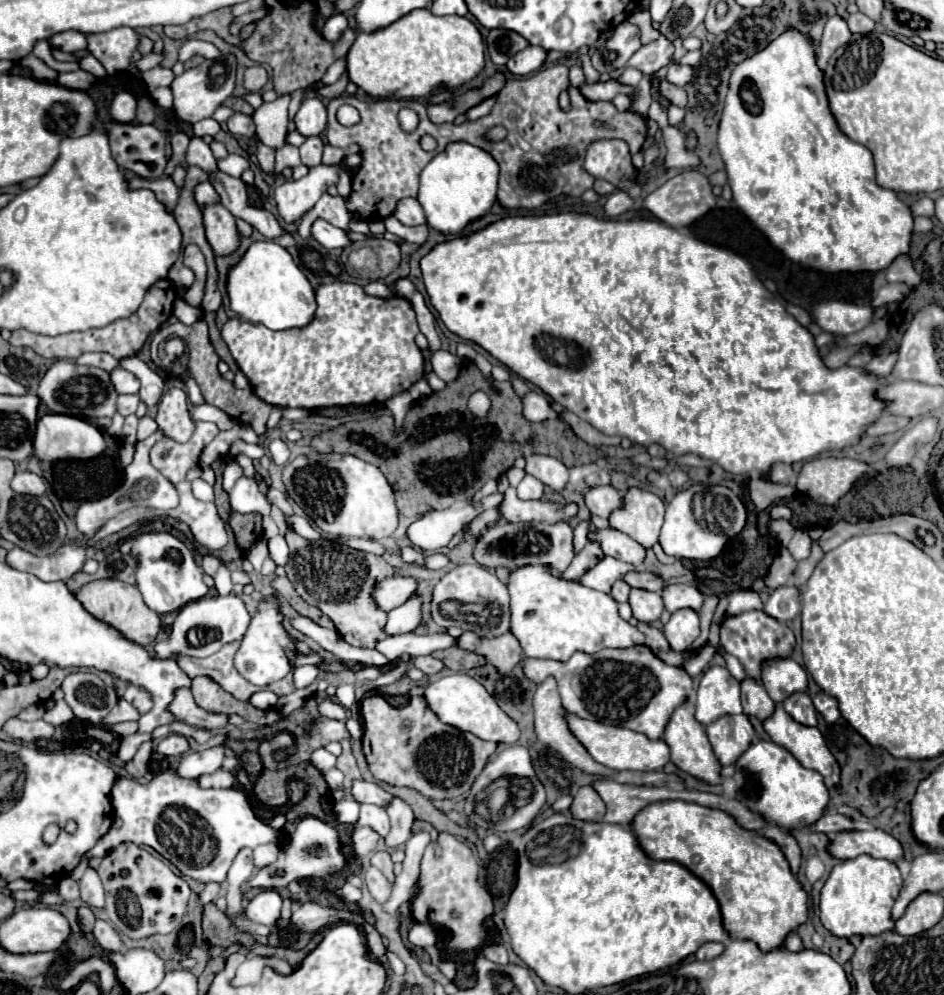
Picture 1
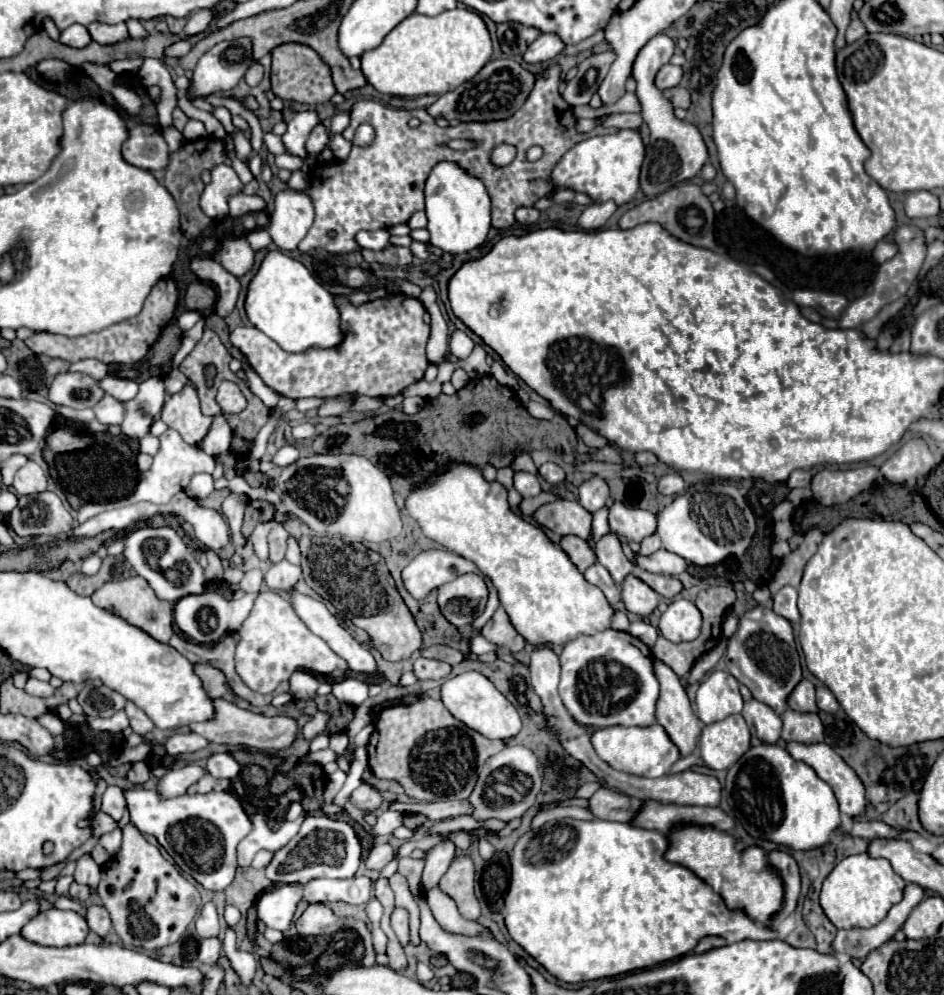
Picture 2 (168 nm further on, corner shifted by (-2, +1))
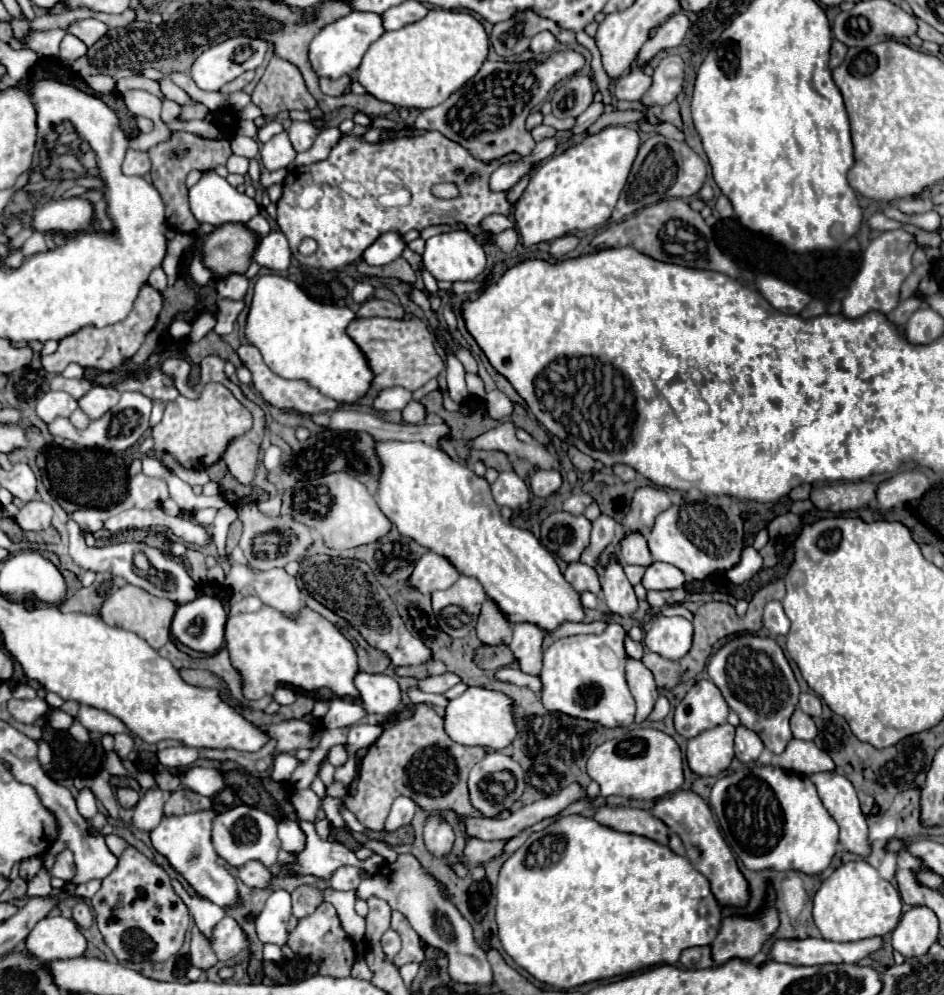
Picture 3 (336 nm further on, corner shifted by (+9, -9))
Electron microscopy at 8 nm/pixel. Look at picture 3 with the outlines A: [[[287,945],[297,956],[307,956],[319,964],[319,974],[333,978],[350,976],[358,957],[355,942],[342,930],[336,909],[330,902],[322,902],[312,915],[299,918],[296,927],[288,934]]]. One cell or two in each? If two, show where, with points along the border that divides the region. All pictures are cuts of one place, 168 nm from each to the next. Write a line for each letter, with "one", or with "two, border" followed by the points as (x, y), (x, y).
A: one

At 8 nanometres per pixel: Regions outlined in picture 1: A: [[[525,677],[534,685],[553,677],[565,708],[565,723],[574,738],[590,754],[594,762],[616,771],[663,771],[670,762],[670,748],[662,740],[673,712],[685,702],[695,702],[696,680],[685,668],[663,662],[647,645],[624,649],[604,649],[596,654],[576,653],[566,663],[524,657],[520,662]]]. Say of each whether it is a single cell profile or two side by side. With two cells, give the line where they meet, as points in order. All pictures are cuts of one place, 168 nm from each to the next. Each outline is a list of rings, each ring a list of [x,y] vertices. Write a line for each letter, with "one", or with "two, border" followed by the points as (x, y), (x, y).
A: two, border (566, 712), (628, 727), (653, 740), (661, 739)

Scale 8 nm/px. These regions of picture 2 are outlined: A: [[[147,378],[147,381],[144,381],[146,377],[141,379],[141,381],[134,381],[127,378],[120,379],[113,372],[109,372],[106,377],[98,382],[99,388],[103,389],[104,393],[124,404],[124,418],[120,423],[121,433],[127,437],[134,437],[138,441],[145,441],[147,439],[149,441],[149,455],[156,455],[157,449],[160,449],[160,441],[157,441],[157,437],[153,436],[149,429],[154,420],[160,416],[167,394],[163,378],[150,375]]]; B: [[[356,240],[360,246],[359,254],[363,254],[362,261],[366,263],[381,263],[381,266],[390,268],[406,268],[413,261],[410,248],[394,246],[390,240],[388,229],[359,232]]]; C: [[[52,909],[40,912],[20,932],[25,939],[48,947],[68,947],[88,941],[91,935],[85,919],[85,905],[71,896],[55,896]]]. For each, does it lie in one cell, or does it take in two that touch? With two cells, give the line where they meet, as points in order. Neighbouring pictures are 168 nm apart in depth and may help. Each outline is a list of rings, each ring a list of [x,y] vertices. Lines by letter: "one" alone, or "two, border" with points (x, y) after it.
A: two, border (139, 381), (137, 392), (123, 403)
B: two, border (392, 245), (380, 250), (361, 249)
C: two, border (54, 906), (61, 909), (72, 909), (83, 915)

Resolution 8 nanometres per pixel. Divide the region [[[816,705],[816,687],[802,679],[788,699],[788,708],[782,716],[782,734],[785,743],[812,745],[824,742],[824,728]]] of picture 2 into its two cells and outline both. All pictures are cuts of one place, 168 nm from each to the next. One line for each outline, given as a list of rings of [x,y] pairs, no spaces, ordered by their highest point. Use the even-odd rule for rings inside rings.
[[[802,679],[788,699],[788,708],[798,713],[818,714],[816,687],[807,679]]]
[[[787,708],[782,716],[782,734],[785,743],[812,745],[824,742],[824,728],[820,715],[798,713]]]

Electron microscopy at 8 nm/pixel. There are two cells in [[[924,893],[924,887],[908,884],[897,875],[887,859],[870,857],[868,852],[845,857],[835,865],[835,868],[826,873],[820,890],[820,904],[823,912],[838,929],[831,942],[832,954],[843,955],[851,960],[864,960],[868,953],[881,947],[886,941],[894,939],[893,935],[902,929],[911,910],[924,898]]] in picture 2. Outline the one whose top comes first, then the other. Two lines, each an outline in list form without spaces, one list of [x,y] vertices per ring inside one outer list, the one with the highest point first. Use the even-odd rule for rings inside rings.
[[[868,852],[849,855],[826,873],[820,904],[838,930],[869,928],[883,921],[893,905],[903,900],[906,885],[908,883],[893,871],[887,859],[870,857]]]
[[[908,884],[904,889],[903,900],[893,905],[883,921],[869,928],[841,929],[831,942],[832,954],[852,959],[864,960],[868,953],[881,947],[883,943],[894,939],[893,935],[902,929],[911,910],[925,896],[925,888]]]

